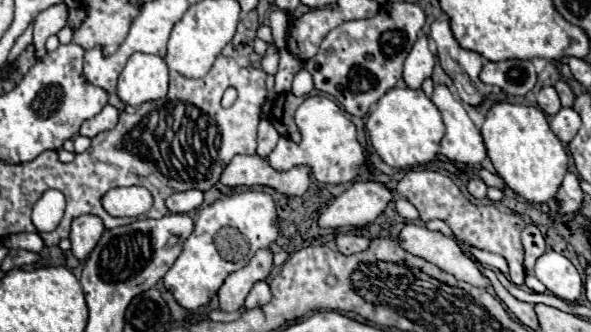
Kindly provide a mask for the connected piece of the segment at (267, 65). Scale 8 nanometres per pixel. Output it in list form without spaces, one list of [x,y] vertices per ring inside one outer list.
[[[268,46],[266,56],[262,56],[262,70],[266,74],[276,74],[276,70],[278,70],[278,50],[276,50],[276,46]]]

